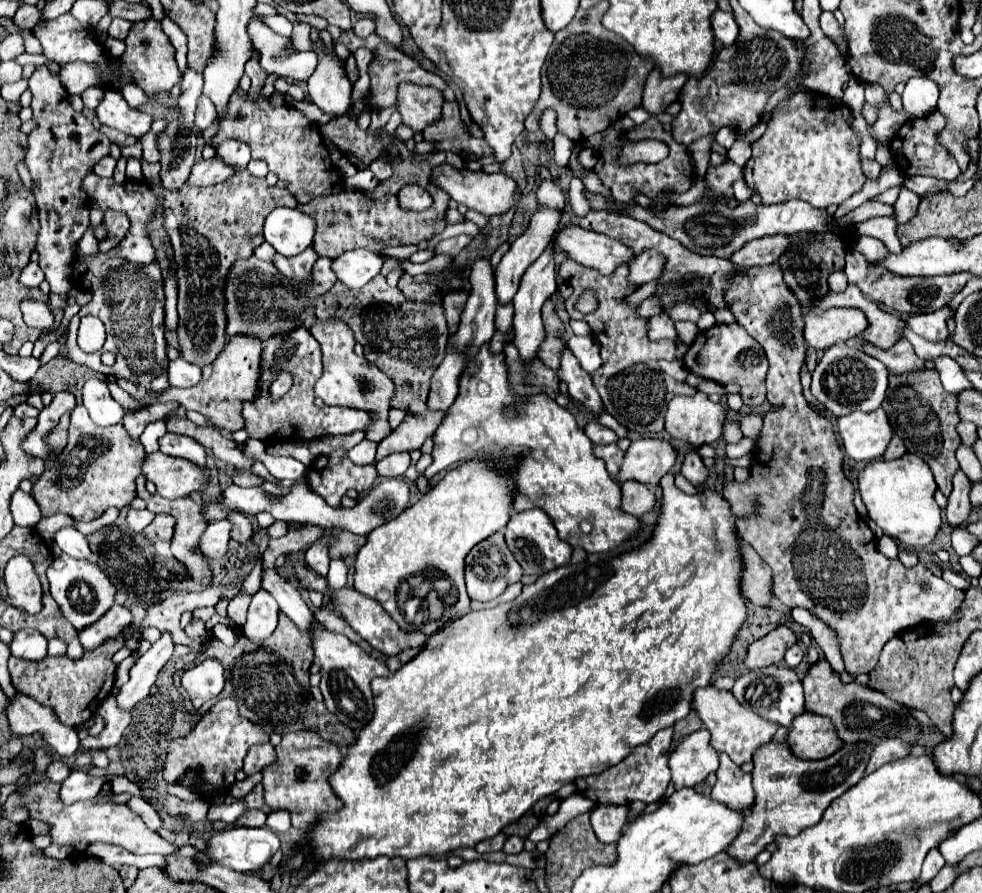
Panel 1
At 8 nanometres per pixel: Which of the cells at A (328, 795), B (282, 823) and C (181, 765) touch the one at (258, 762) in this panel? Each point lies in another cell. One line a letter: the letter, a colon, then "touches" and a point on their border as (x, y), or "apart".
A: touches (270, 762)
B: apart
C: touches (247, 751)

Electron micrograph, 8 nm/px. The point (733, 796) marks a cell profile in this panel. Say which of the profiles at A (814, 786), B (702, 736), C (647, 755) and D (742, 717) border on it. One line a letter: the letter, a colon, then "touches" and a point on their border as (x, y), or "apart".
A: touches (752, 787)
B: touches (718, 762)
C: apart
D: touches (730, 758)

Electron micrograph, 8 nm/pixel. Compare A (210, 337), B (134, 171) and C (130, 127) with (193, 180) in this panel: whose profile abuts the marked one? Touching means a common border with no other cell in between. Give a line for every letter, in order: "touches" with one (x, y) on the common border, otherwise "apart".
A: touches (215, 183)
B: apart
C: apart

